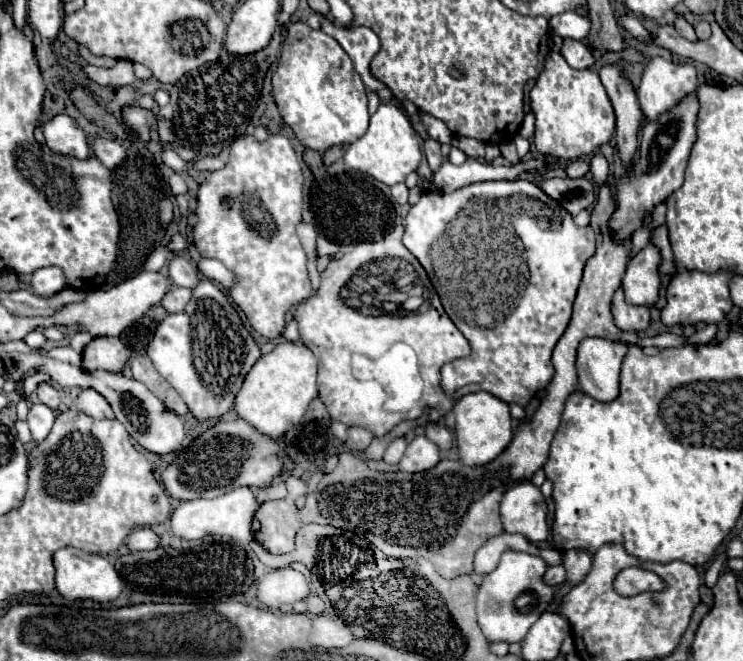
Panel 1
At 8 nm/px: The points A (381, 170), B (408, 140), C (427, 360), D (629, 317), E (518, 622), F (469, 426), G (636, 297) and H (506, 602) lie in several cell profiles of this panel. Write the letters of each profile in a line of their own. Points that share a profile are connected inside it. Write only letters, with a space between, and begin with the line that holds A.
A B
C
D
E H
F
G

